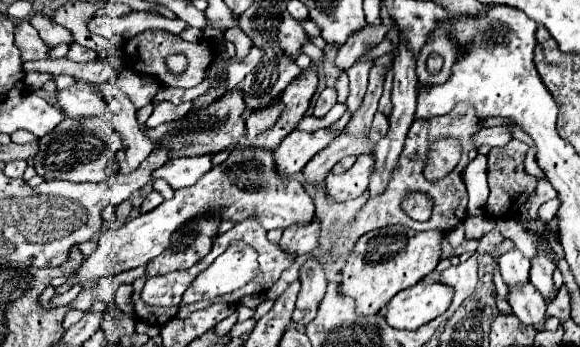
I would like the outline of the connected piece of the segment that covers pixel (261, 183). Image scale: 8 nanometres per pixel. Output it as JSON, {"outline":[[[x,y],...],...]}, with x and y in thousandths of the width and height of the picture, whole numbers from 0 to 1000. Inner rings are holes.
{"outline":[[[412,432],[402,438],[391,467],[350,501],[333,536],[305,548],[295,576],[284,576],[257,617],[240,617],[209,657],[174,669],[167,692],[167,720],[150,738],[147,755],[133,772],[133,784],[116,801],[112,818],[98,824],[95,841],[112,847],[129,818],[147,824],[150,813],[171,813],[181,795],[195,801],[216,778],[253,761],[271,732],[278,732],[284,709],[291,709],[298,663],[309,663],[319,640],[353,611],[381,611],[381,628],[398,640],[412,640],[440,617],[457,663],[491,663],[505,646],[526,651],[543,628],[540,576],[522,548],[519,524],[484,513],[478,507],[478,496],[471,496],[471,444],[440,444],[440,432]]]}

